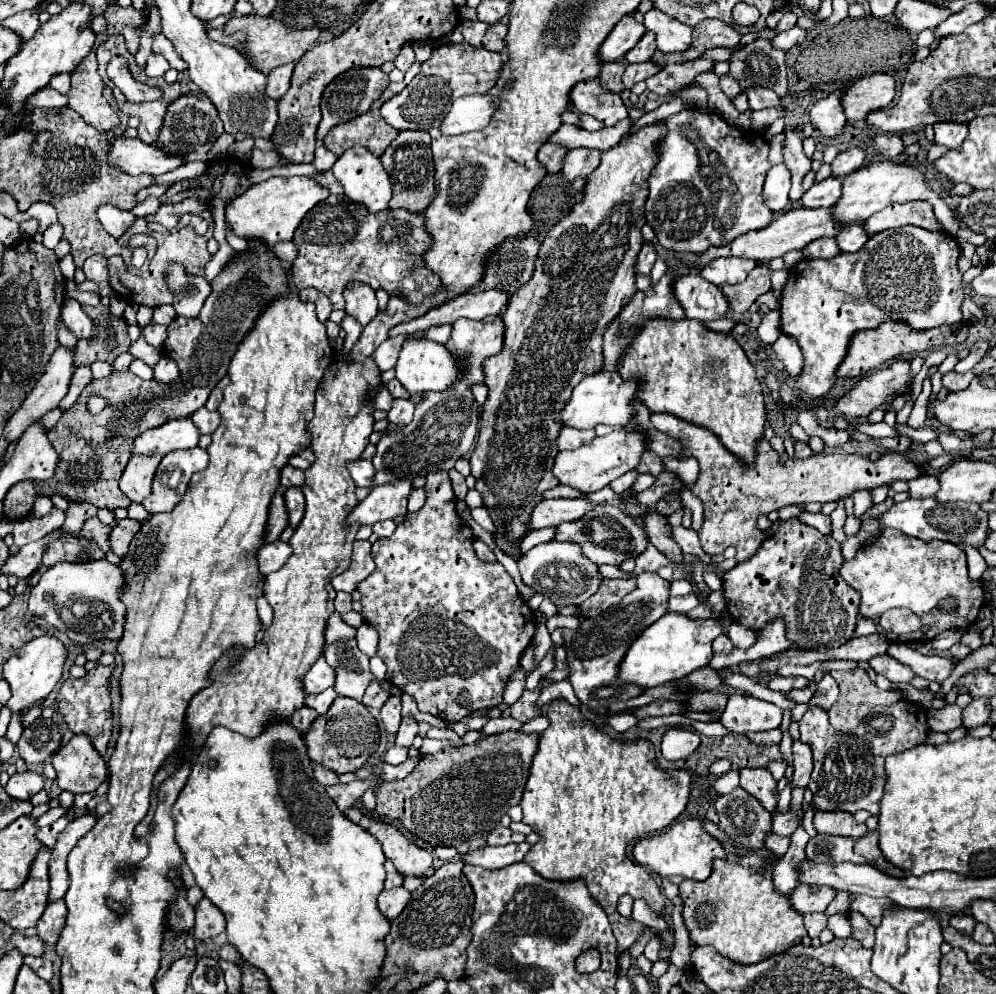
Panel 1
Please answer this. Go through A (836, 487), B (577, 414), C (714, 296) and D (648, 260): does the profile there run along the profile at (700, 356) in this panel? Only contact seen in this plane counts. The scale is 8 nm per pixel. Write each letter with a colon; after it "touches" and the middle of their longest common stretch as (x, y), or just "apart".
A: touches (715, 435)
B: touches (628, 380)
C: touches (694, 319)
D: apart

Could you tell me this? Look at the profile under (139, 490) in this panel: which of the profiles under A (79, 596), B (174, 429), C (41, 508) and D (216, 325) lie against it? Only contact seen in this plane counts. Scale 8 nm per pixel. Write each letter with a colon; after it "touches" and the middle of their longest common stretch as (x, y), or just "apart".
A: apart
B: touches (147, 456)
C: apart
D: touches (120, 478)

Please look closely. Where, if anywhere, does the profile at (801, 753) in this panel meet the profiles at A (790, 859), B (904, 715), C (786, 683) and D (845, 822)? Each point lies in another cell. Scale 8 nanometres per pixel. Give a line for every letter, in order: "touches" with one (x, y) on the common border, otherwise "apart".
A: apart
B: touches (812, 759)
C: apart
D: apart

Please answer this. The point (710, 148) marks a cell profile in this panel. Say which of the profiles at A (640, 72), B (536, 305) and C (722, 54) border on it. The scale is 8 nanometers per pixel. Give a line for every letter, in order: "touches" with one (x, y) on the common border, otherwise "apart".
A: apart
B: touches (650, 171)
C: apart

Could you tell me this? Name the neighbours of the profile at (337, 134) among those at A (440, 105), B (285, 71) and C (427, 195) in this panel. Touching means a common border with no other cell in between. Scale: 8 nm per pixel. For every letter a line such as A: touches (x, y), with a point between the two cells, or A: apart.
A: touches (383, 103)
B: apart
C: touches (388, 144)

